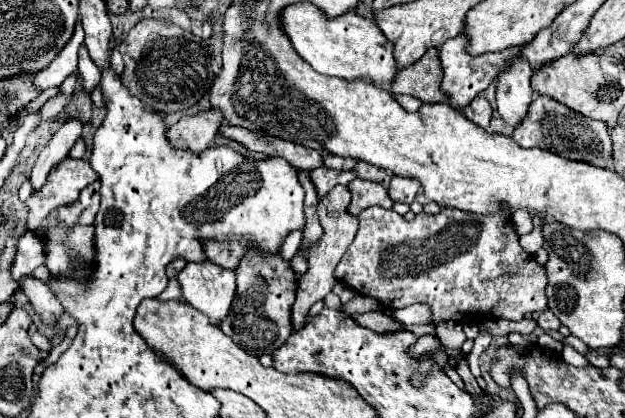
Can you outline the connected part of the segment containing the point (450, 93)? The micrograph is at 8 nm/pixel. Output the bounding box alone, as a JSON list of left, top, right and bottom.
[439,34,521,112]

